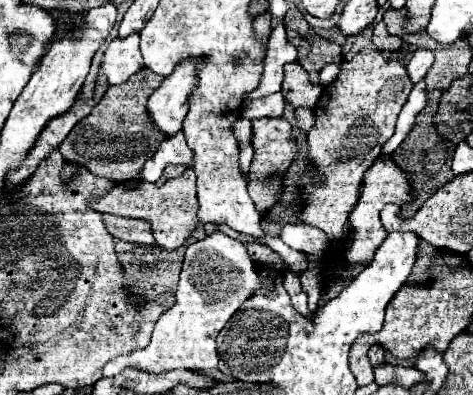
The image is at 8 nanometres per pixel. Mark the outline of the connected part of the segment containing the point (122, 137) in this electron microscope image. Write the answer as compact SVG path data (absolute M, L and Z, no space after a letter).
M142 68L124 84L110 86L100 102L92 108L92 112L72 128L72 132L66 136L58 150L68 162L78 162L86 166L94 176L110 178L114 182L140 178L142 166L154 156L154 150L158 150L160 142L166 138L166 134L162 134L158 126L150 122L146 110L148 98L162 84L162 80L164 76Z

